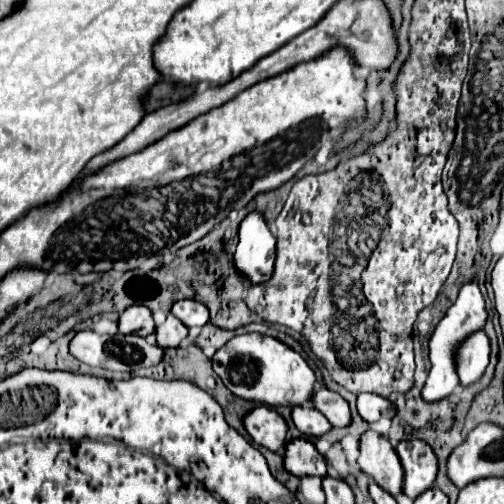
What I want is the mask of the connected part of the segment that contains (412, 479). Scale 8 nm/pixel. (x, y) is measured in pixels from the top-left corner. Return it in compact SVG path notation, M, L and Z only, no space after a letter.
M422 439L400 441L396 447L404 463L404 493L412 499L430 489L438 475L438 457Z

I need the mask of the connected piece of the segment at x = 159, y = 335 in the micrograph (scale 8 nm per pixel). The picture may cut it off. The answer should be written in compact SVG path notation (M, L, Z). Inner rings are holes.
M168 315L166 321L156 327L156 343L162 349L178 347L180 343L186 341L186 337L188 337L188 327L174 315Z

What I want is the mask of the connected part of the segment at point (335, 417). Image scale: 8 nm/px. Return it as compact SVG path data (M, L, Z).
M316 389L316 395L312 399L314 407L326 415L326 419L334 427L350 427L352 425L352 415L350 415L350 405L344 397L330 389Z

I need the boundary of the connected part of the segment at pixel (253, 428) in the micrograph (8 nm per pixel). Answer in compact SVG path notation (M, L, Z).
M262 405L250 411L244 417L244 427L256 445L262 445L270 451L282 451L286 447L288 425L286 421L270 407Z

